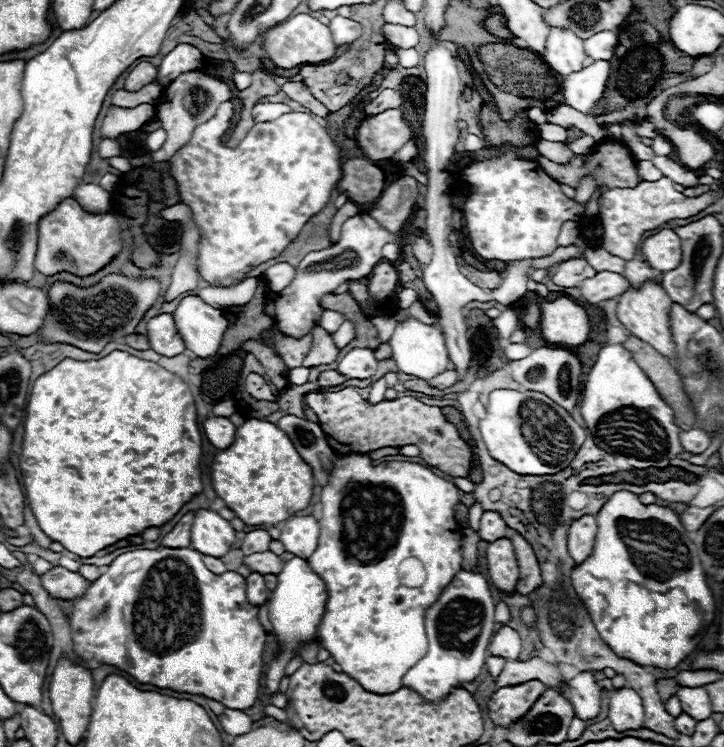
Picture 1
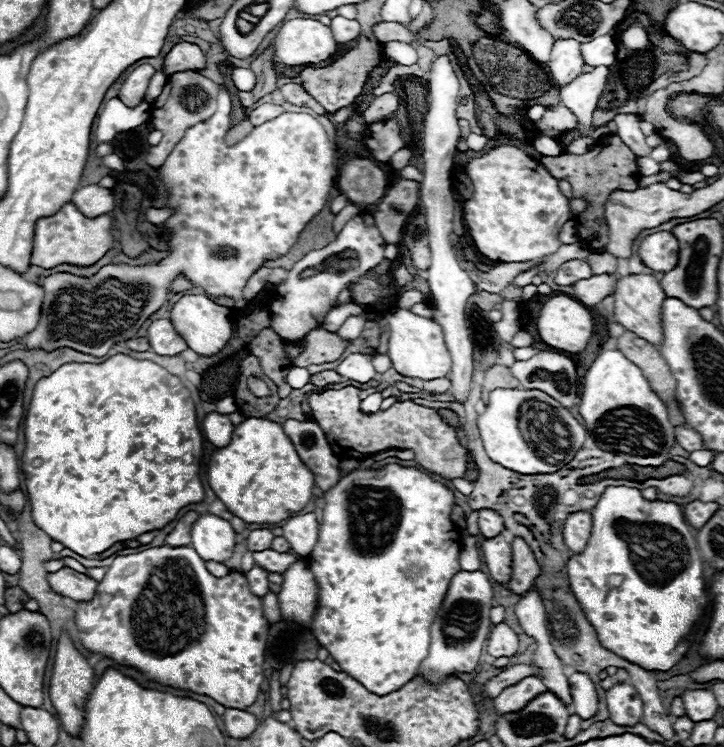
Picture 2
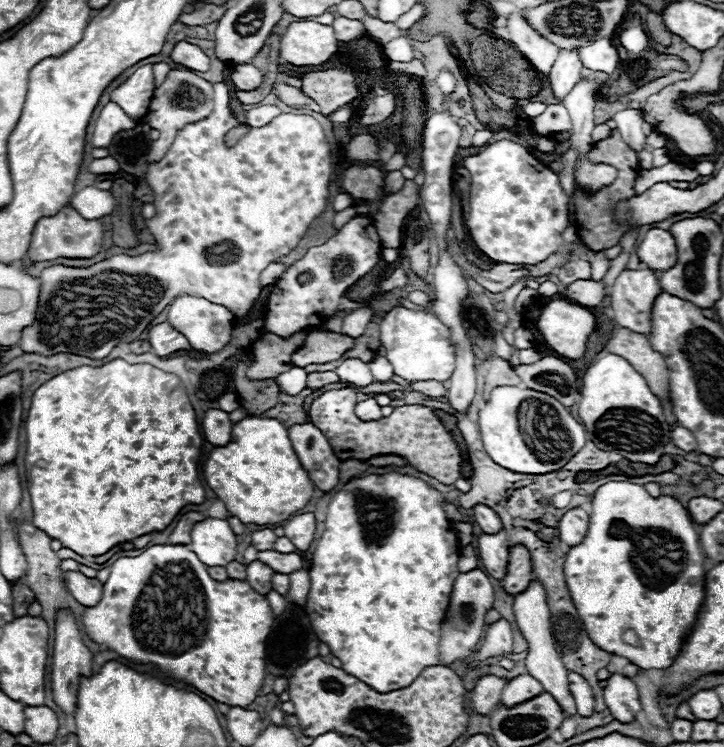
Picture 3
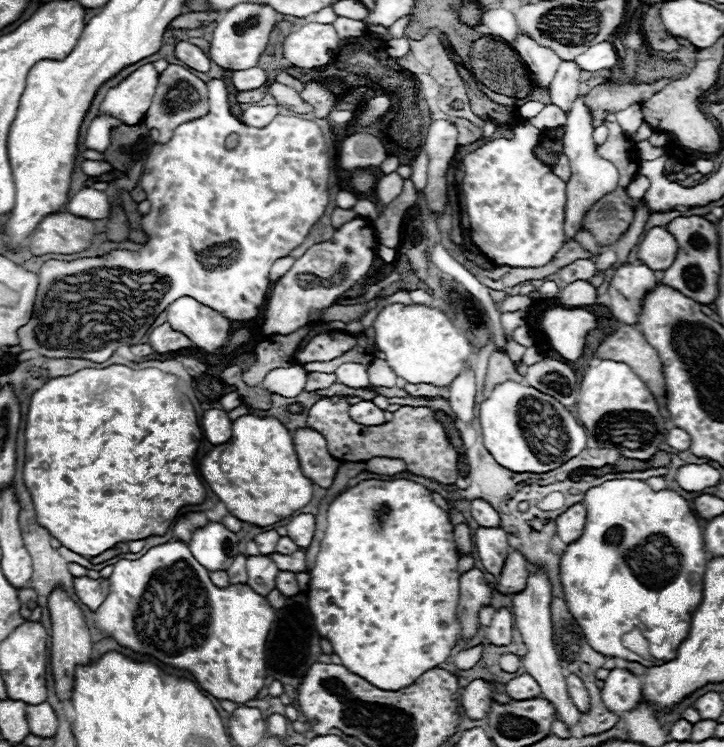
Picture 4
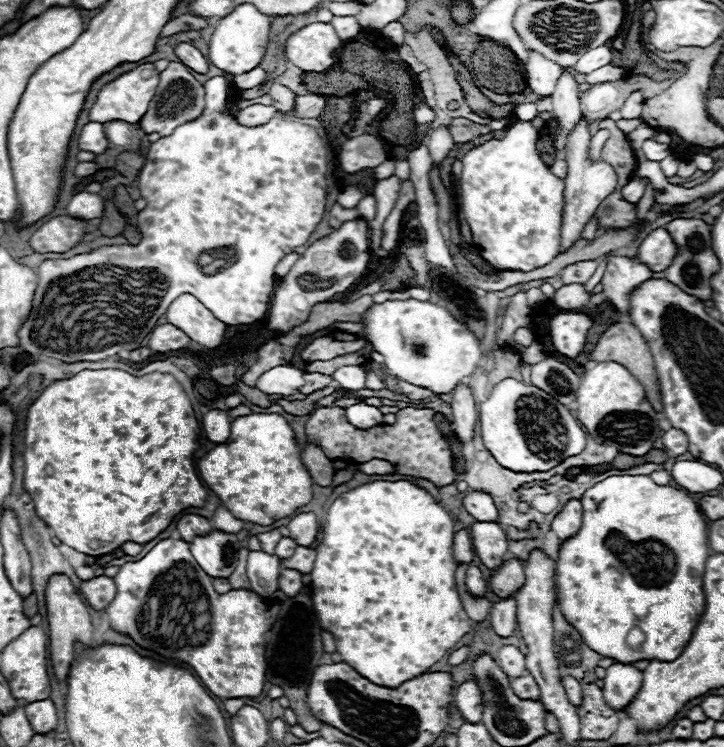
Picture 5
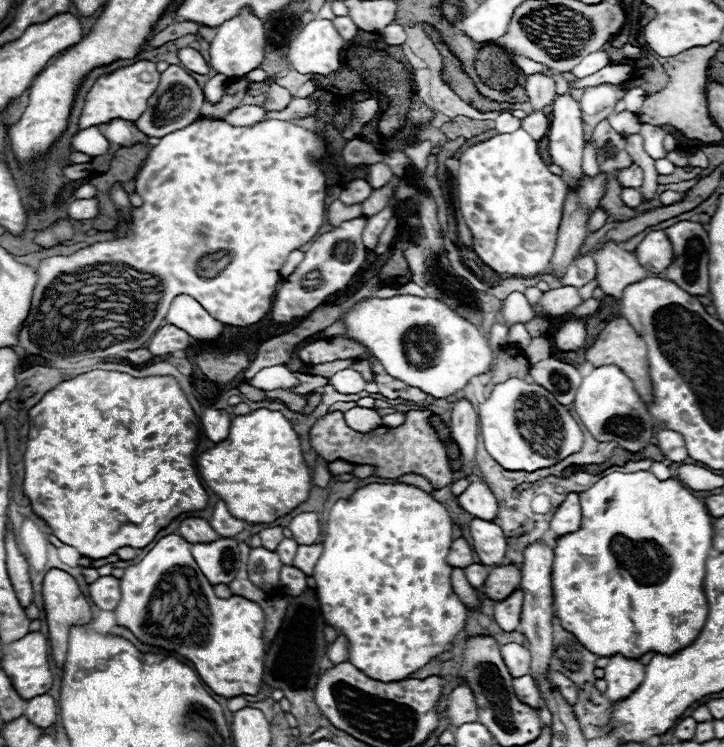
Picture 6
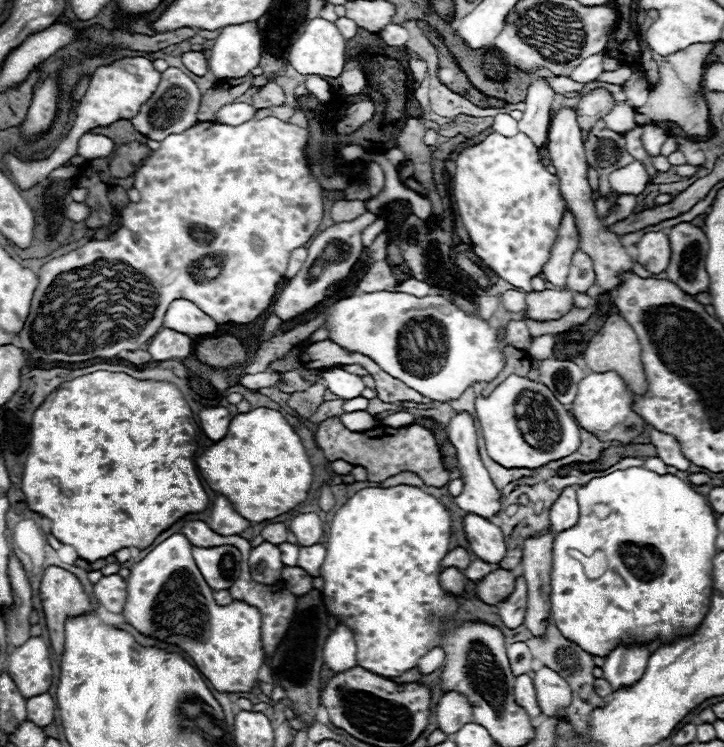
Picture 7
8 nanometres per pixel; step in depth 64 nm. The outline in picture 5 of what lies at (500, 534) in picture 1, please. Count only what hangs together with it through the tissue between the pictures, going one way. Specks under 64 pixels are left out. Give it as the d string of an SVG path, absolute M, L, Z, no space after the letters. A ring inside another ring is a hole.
M470 492L464 498L464 508L472 514L478 522L498 522L498 510L492 498L484 492Z

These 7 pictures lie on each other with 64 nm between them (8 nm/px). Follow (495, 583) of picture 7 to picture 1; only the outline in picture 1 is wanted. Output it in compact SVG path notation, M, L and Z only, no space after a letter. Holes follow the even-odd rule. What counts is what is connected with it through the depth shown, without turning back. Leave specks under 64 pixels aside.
M512 532L510 542L516 550L516 560L518 560L518 566L520 566L520 582L516 586L516 592L526 596L526 594L534 592L536 588L542 586L540 566L538 566L538 560L536 560L532 546L518 532Z

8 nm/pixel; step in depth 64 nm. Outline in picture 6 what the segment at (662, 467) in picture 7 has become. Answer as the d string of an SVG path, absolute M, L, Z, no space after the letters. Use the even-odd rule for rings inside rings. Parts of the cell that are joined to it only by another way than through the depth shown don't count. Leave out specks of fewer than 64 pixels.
M652 462L650 472L658 478L658 480L668 480L672 476L672 468L666 466L666 462Z

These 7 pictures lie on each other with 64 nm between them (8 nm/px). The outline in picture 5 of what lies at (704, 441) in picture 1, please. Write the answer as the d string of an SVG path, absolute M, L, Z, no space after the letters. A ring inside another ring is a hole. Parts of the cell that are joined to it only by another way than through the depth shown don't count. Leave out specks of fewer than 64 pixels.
M670 428L664 436L662 436L662 444L666 446L666 450L672 454L672 456L680 456L688 450L688 438L682 430L678 428Z

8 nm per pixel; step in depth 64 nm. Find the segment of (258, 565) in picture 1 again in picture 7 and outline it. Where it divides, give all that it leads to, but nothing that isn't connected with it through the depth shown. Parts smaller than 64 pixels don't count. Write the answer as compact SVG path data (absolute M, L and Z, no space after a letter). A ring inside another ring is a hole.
M314 544L314 546L300 546L298 554L298 566L306 570L310 576L320 574L320 562L324 562L326 548L324 544Z

